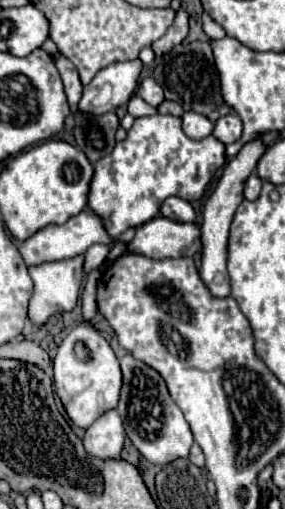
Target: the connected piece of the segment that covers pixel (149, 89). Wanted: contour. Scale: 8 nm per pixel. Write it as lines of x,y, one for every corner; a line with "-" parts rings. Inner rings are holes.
143,79
137,93
153,107
157,107
163,101
163,89
153,79

